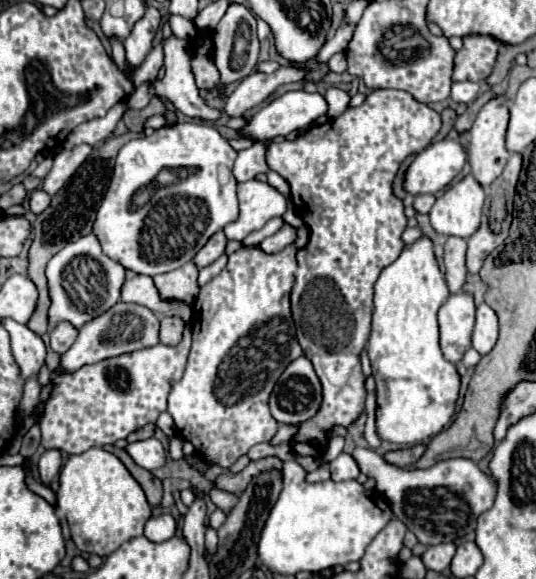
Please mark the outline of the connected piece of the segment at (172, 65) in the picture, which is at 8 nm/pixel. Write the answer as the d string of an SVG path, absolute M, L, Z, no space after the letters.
M169 36L163 40L163 54L165 54L165 76L155 78L155 94L161 98L167 98L175 110L189 118L219 118L219 112L213 108L207 108L203 98L199 96L199 88L195 86L191 68L189 68L189 56L187 52L187 40L181 40L177 36Z

